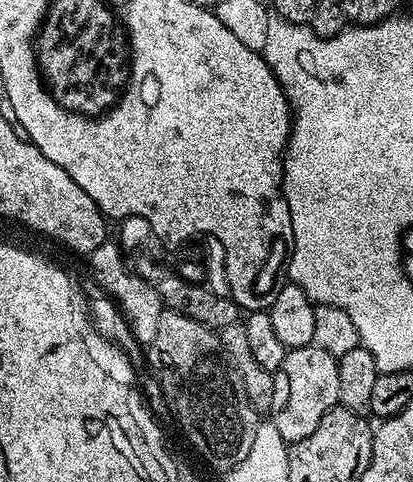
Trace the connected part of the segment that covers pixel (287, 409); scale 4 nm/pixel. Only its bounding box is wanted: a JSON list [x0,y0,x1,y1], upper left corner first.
[267,346,339,446]

